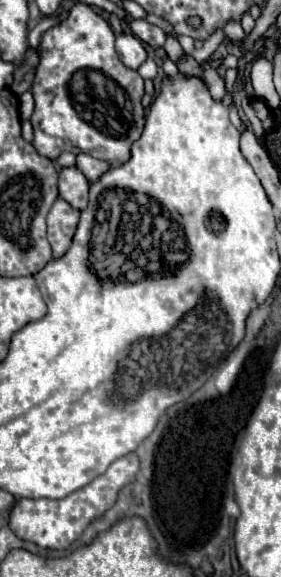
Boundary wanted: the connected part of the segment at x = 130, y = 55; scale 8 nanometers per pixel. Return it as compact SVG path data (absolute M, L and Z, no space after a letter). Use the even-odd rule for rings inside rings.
M122 33L120 37L116 37L116 51L120 55L120 61L132 69L138 69L148 57L142 41L130 33Z

